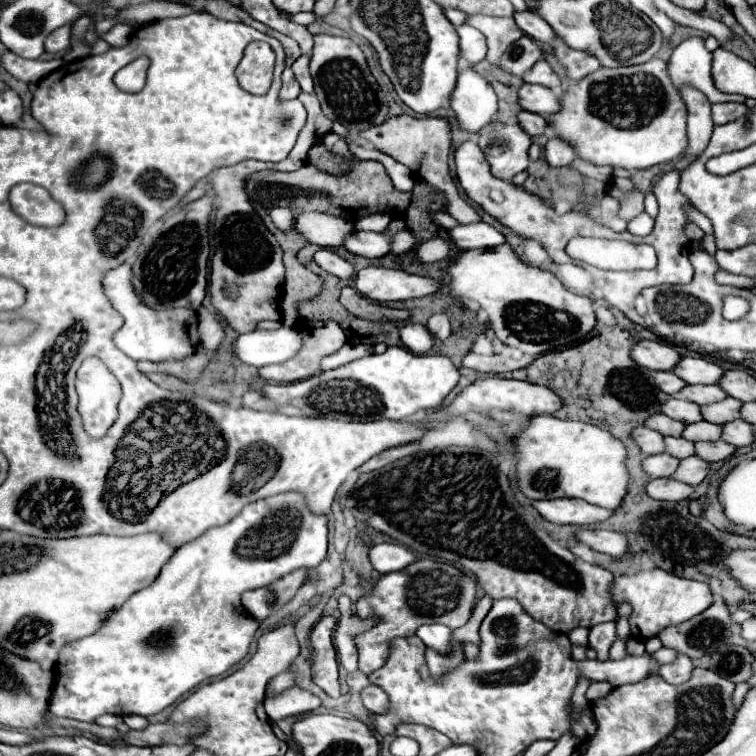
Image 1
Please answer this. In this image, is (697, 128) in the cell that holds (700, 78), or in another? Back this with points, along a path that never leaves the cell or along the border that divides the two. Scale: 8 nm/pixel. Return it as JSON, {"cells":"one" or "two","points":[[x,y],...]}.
{"cells":"two","points":[[679,88],[687,85],[694,86],[697,90],[704,93],[709,102],[713,104]]}

